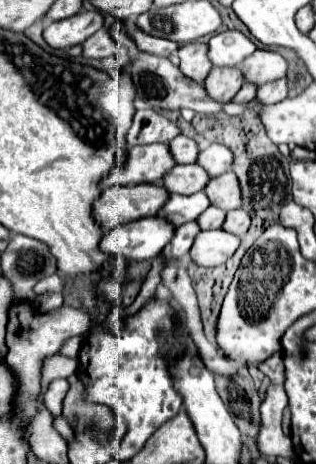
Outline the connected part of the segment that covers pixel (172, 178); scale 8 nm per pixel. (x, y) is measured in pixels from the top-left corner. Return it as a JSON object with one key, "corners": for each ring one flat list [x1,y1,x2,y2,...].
{"corners":[[198,163,190,165,176,165,166,177,164,177,164,187,170,193,182,193,182,195,192,195,198,191,204,191,212,177,202,169]]}

